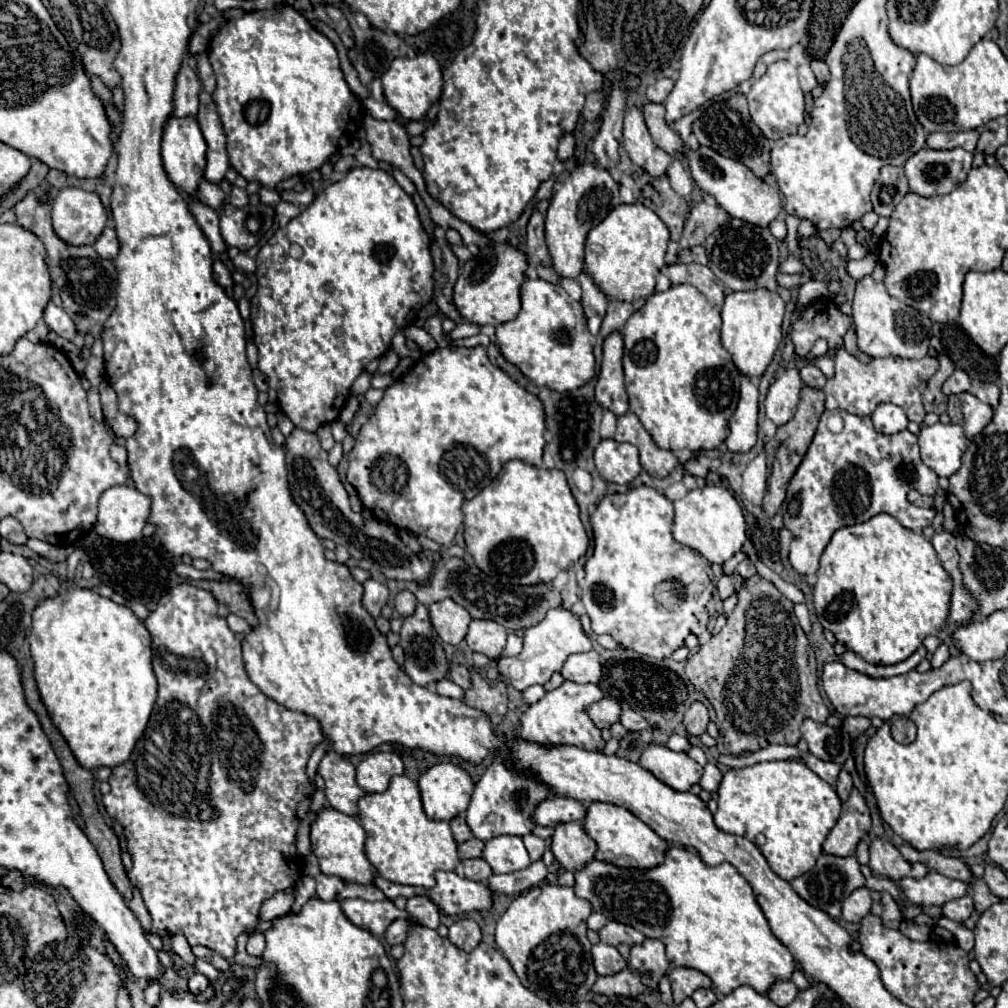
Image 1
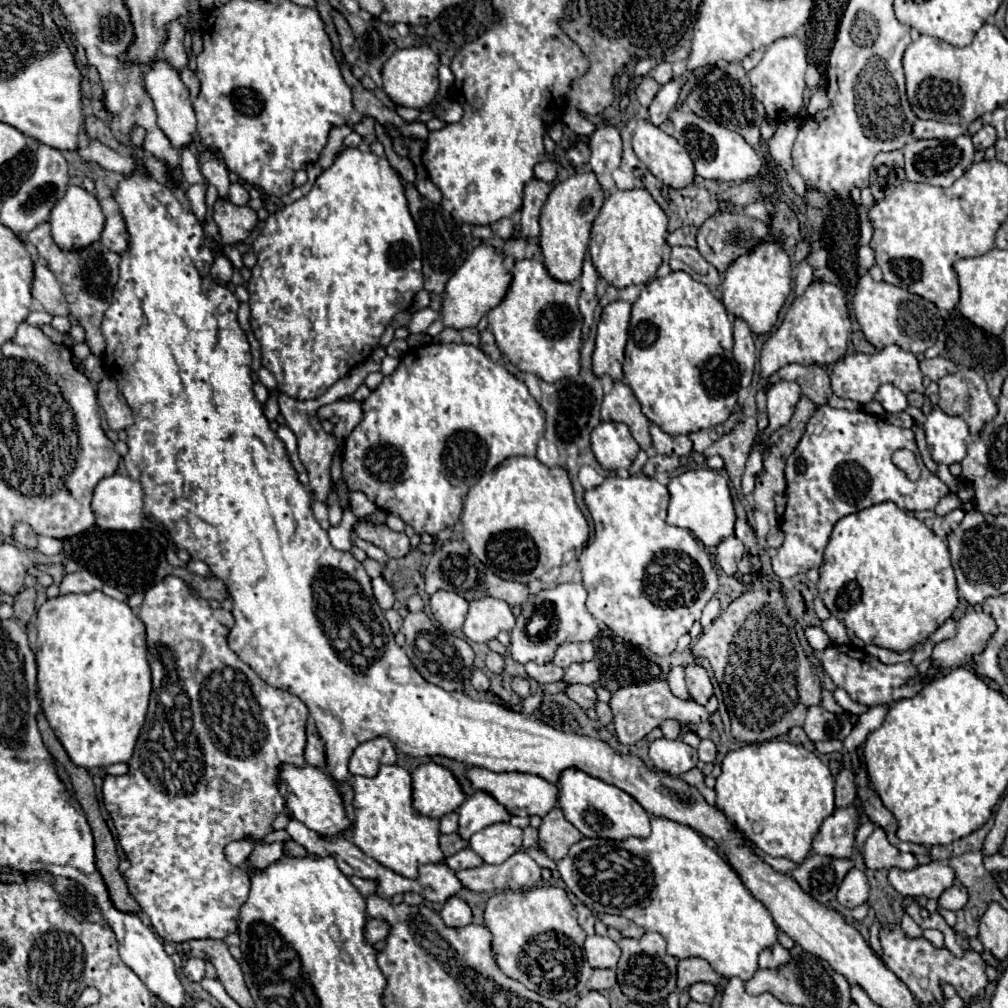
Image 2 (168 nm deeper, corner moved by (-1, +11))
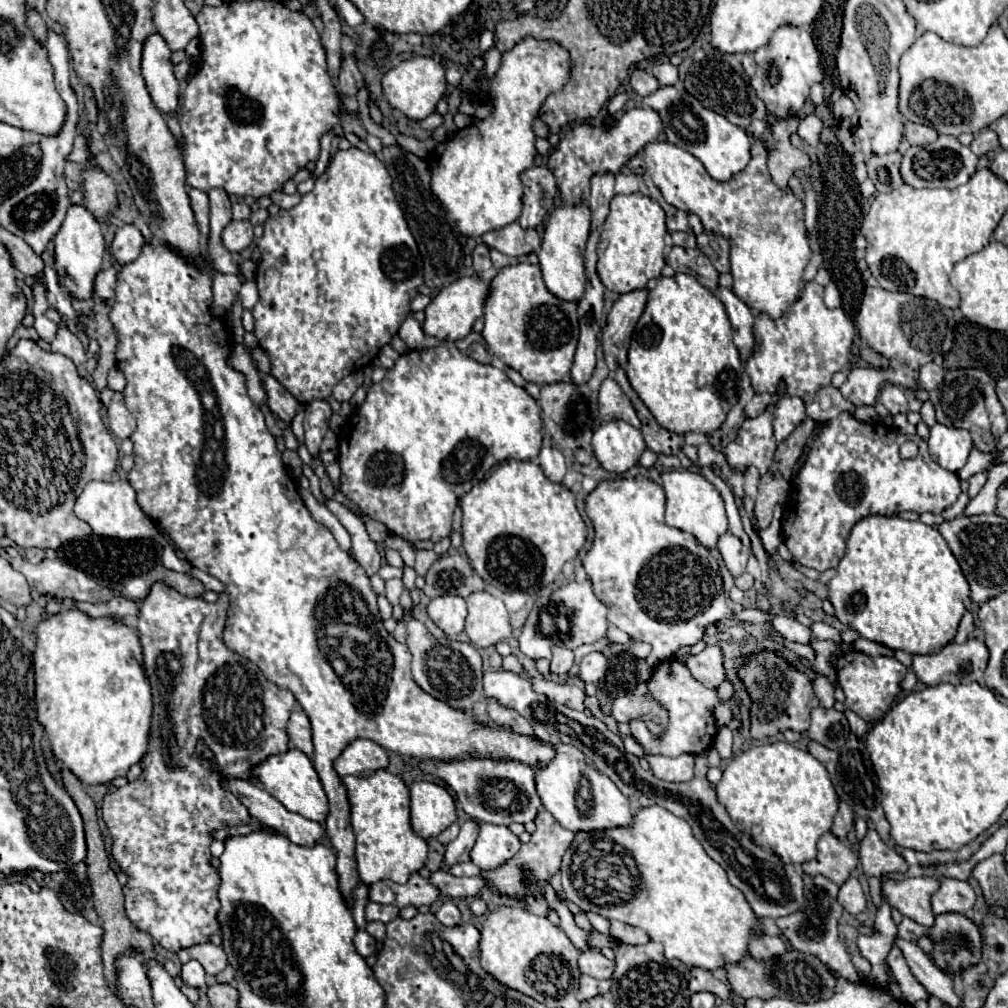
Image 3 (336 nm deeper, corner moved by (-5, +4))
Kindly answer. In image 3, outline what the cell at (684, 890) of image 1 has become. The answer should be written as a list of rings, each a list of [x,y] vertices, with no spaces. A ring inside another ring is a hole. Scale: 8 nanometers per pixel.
[[[656,805],[642,807],[634,811],[628,827],[578,831],[564,853],[560,875],[568,901],[574,901],[584,911],[594,911],[606,919],[618,919],[644,929],[652,941],[664,945],[668,959],[680,959],[686,965],[712,971],[722,969],[724,963],[738,963],[748,955],[748,937],[752,931],[760,931],[760,925],[744,895],[728,883],[726,871],[708,857],[690,831],[690,825],[670,811]]]

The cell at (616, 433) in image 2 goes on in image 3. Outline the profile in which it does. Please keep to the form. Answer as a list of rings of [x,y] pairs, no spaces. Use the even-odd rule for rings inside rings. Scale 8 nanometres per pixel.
[[[616,419],[600,425],[594,431],[592,449],[606,471],[626,473],[632,469],[632,465],[638,463],[642,451],[646,449],[646,443],[640,429]]]

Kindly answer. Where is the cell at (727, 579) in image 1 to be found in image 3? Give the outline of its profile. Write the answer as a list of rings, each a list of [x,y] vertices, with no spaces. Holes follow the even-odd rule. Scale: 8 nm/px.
[[[728,531],[728,533],[720,535],[718,549],[720,549],[720,555],[722,555],[728,571],[734,577],[740,577],[746,571],[746,561],[748,561],[748,555],[750,555],[748,547],[744,547],[742,541]]]

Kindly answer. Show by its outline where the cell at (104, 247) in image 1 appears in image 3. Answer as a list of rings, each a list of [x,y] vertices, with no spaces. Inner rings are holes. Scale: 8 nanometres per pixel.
[[[124,225],[114,235],[112,255],[116,257],[120,265],[126,265],[126,263],[132,263],[140,255],[144,245],[146,245],[146,237],[134,225]]]

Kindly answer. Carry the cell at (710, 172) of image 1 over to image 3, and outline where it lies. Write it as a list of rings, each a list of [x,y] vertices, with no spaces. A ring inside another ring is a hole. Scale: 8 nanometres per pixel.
[[[678,85],[660,87],[652,95],[644,97],[642,105],[654,109],[660,115],[668,143],[674,143],[680,149],[692,153],[696,159],[700,159],[712,179],[728,181],[734,173],[740,173],[748,165],[752,143],[748,133],[742,127],[728,123],[728,119],[724,119],[722,115],[708,111],[696,97],[688,95],[686,89]]]

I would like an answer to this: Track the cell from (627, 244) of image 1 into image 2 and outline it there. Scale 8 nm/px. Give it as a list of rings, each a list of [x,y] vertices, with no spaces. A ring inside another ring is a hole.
[[[644,188],[614,190],[608,194],[590,232],[590,256],[598,274],[616,288],[642,284],[652,278],[662,262],[662,248],[666,244],[668,218],[664,210],[652,200]]]

